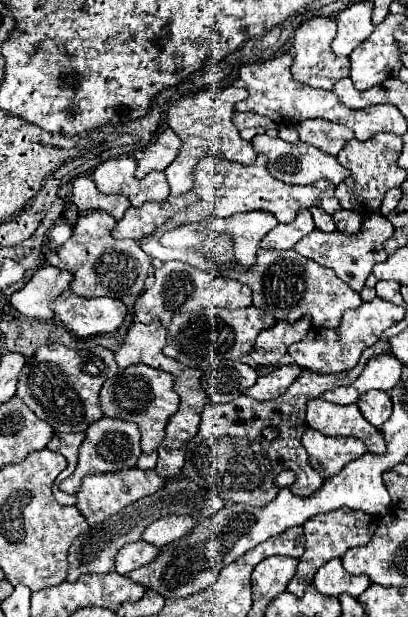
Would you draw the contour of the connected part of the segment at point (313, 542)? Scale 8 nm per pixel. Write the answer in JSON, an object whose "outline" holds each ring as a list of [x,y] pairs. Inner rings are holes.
{"outline":[[[342,509],[342,511],[330,511],[326,515],[316,515],[314,519],[308,519],[304,523],[304,539],[306,539],[304,555],[298,561],[296,577],[288,583],[288,591],[296,597],[302,597],[306,587],[312,583],[312,577],[326,561],[334,557],[342,557],[350,547],[366,545],[374,537],[374,529],[376,529],[376,519],[372,515],[366,515],[364,511]]]}

